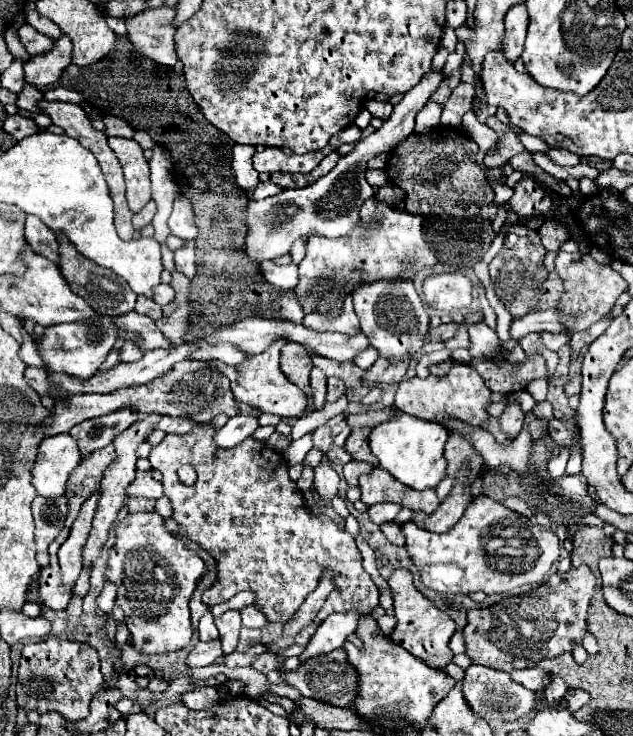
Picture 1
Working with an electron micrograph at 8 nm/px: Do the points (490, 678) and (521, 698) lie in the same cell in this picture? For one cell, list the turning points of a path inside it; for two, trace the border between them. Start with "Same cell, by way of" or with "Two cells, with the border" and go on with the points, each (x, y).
Same cell, by way of (507, 688)

